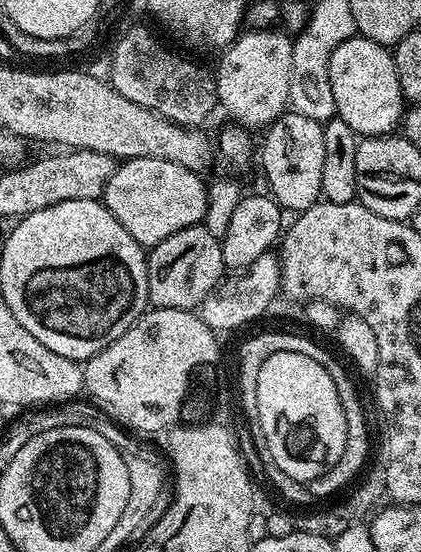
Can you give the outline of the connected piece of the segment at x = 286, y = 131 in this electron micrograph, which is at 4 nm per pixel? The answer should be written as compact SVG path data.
M292 110L282 112L281 117L264 129L265 141L260 141L261 168L265 171L268 191L286 213L300 214L322 199L323 157L327 149L323 147L323 124L304 117Z

